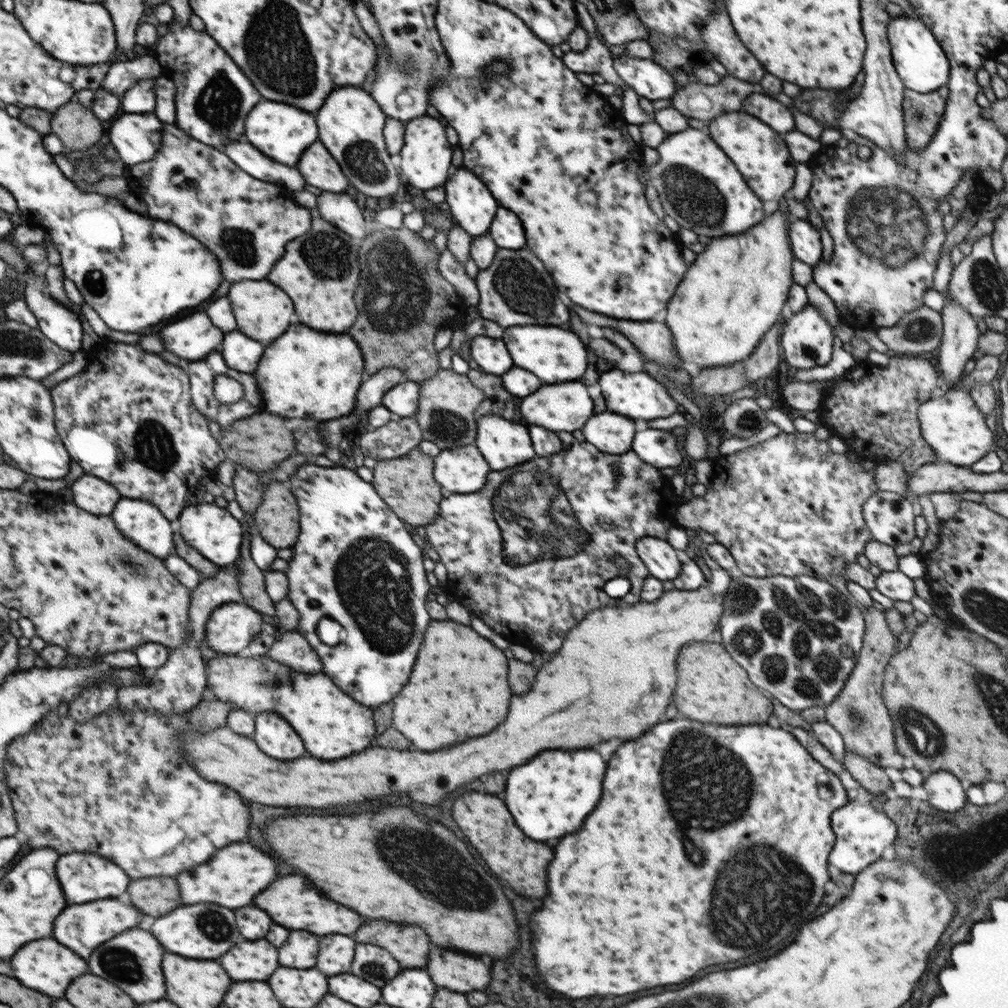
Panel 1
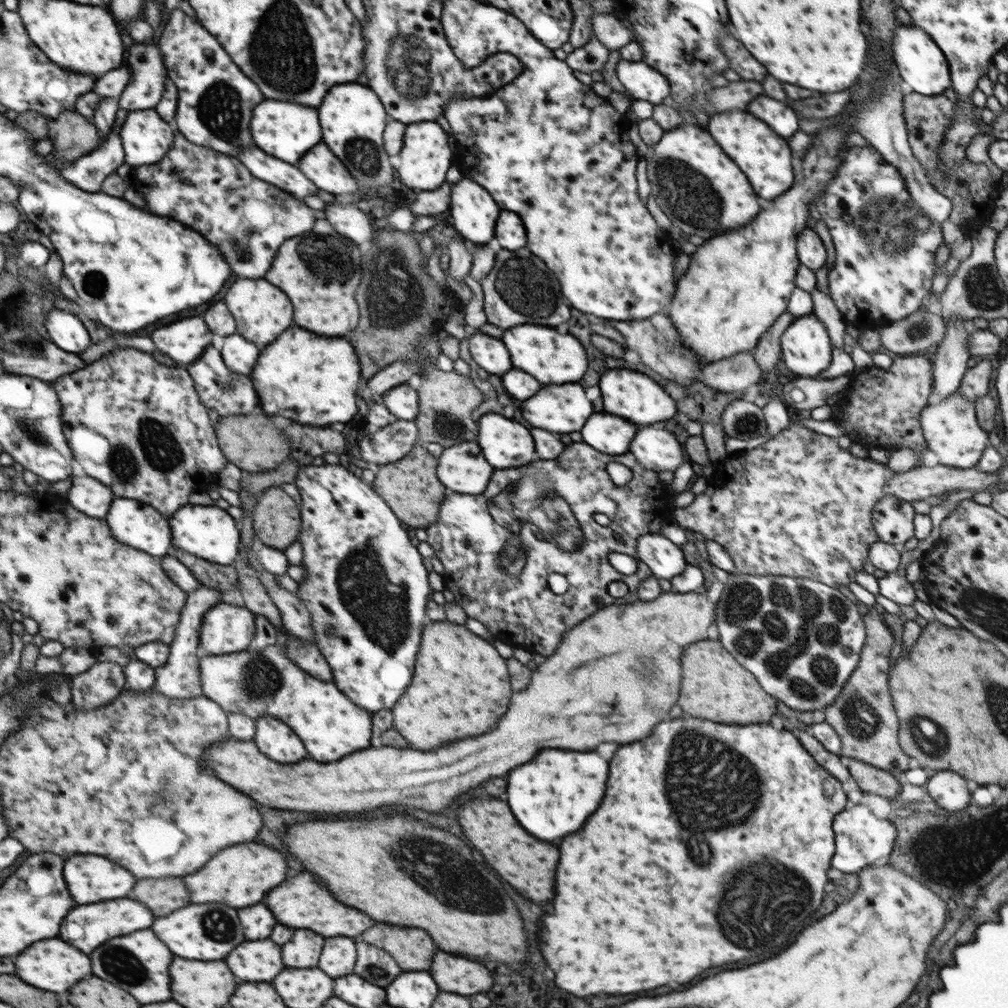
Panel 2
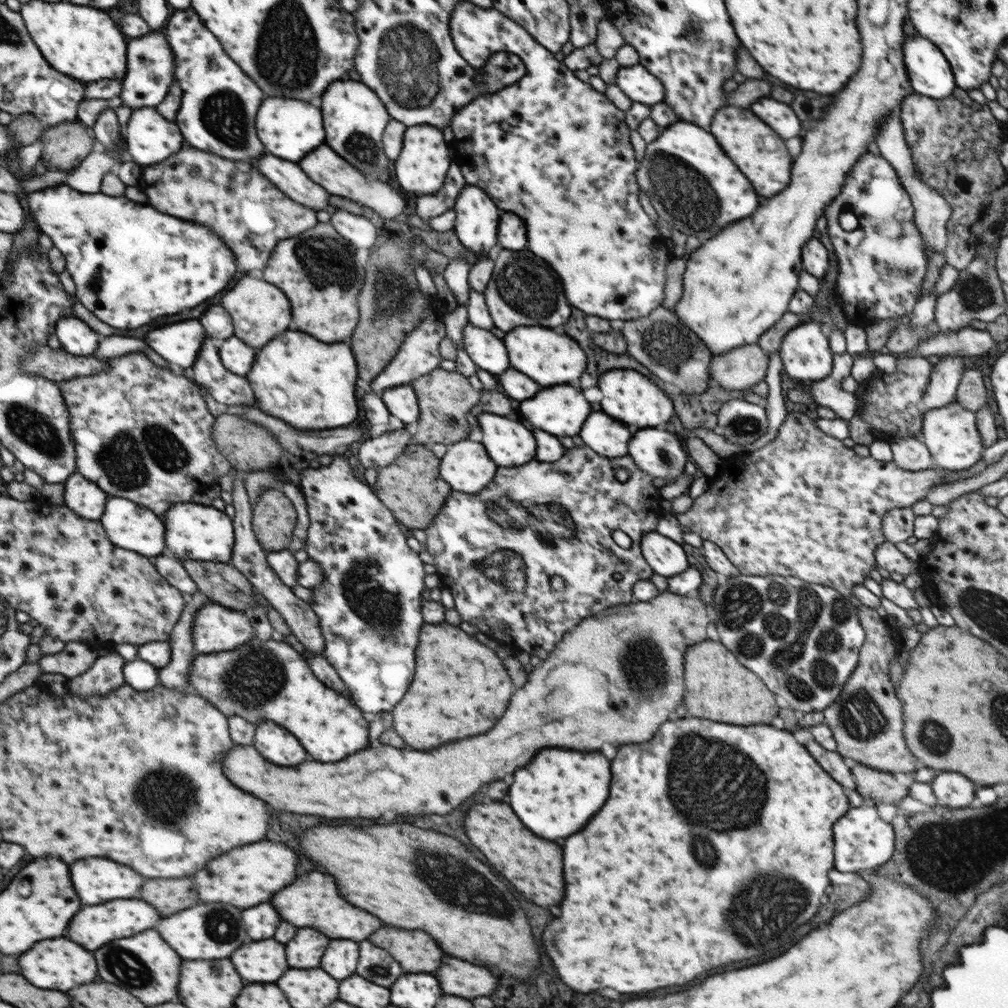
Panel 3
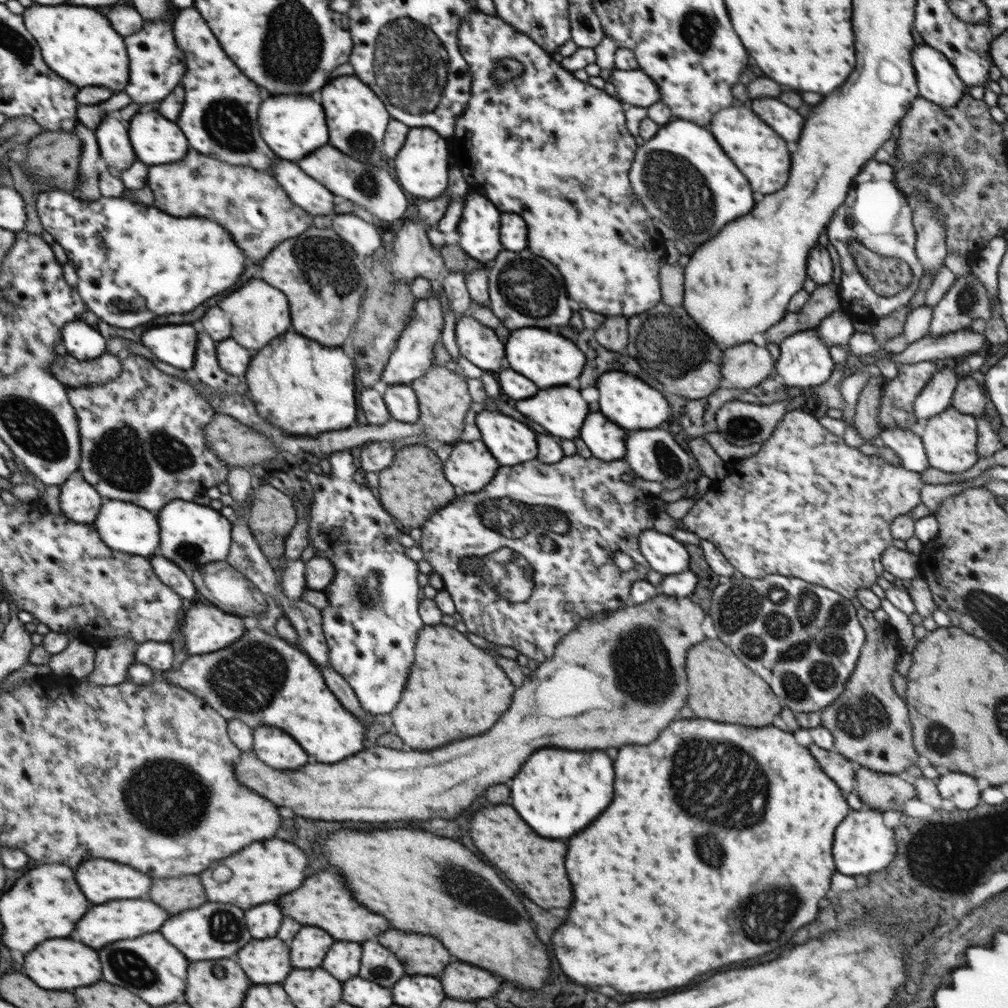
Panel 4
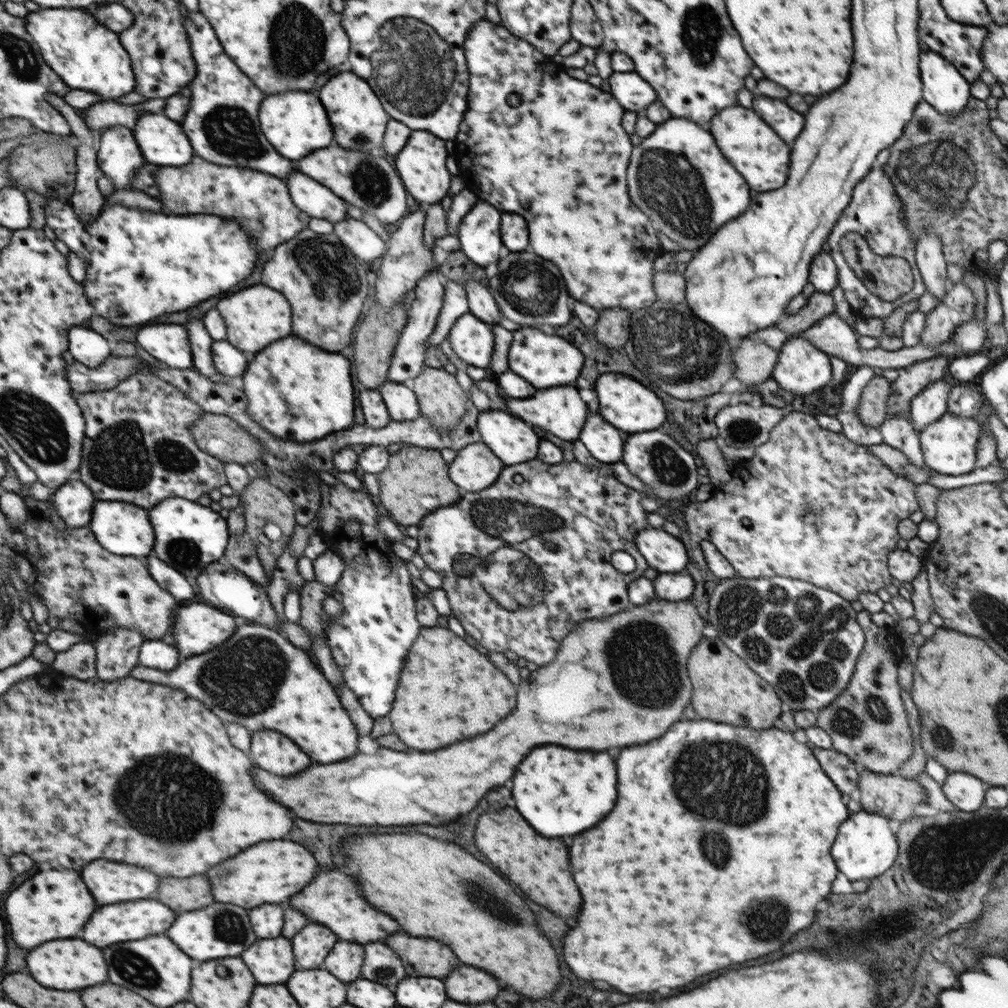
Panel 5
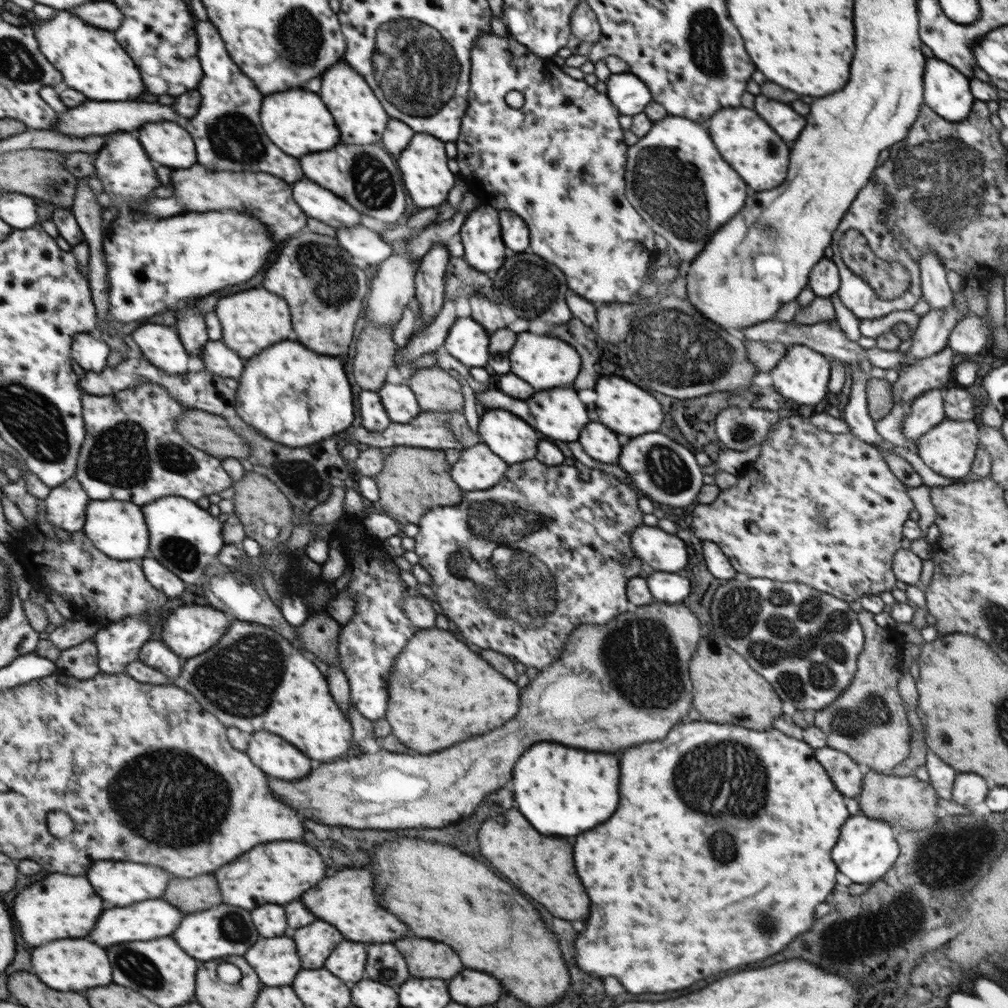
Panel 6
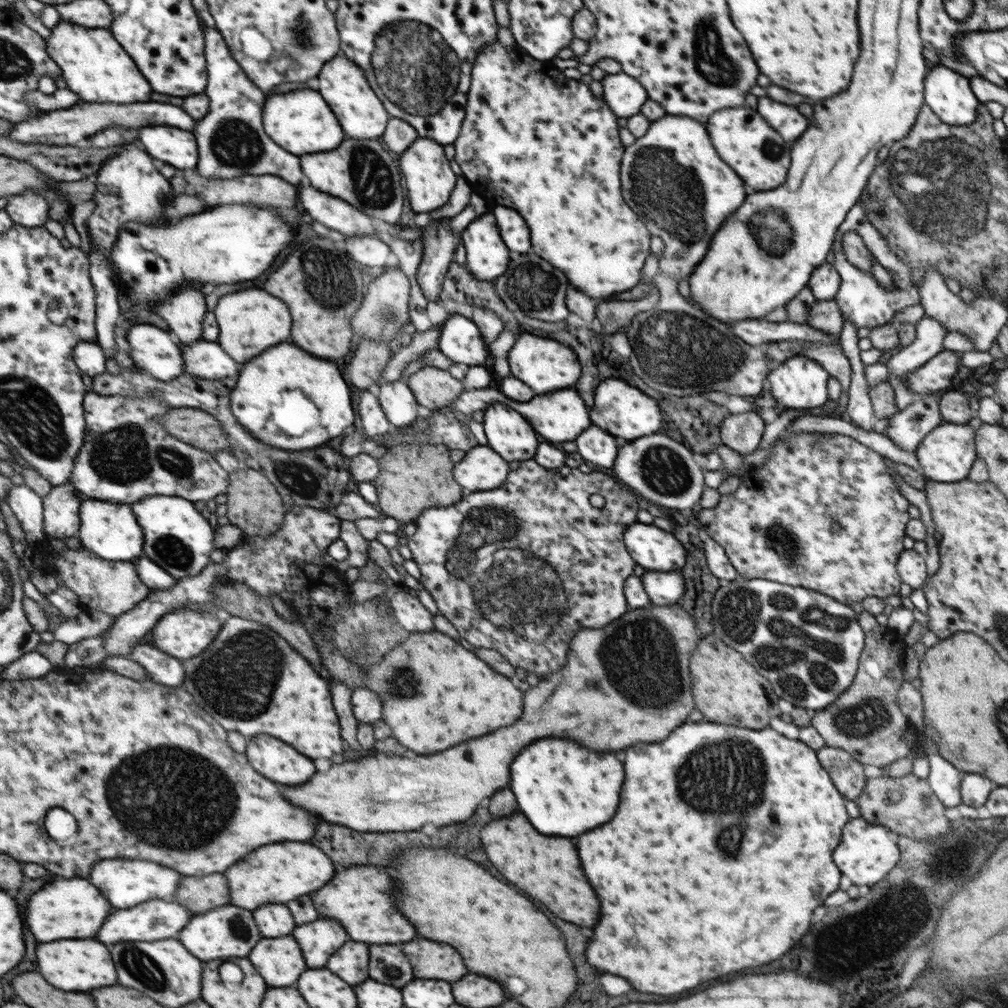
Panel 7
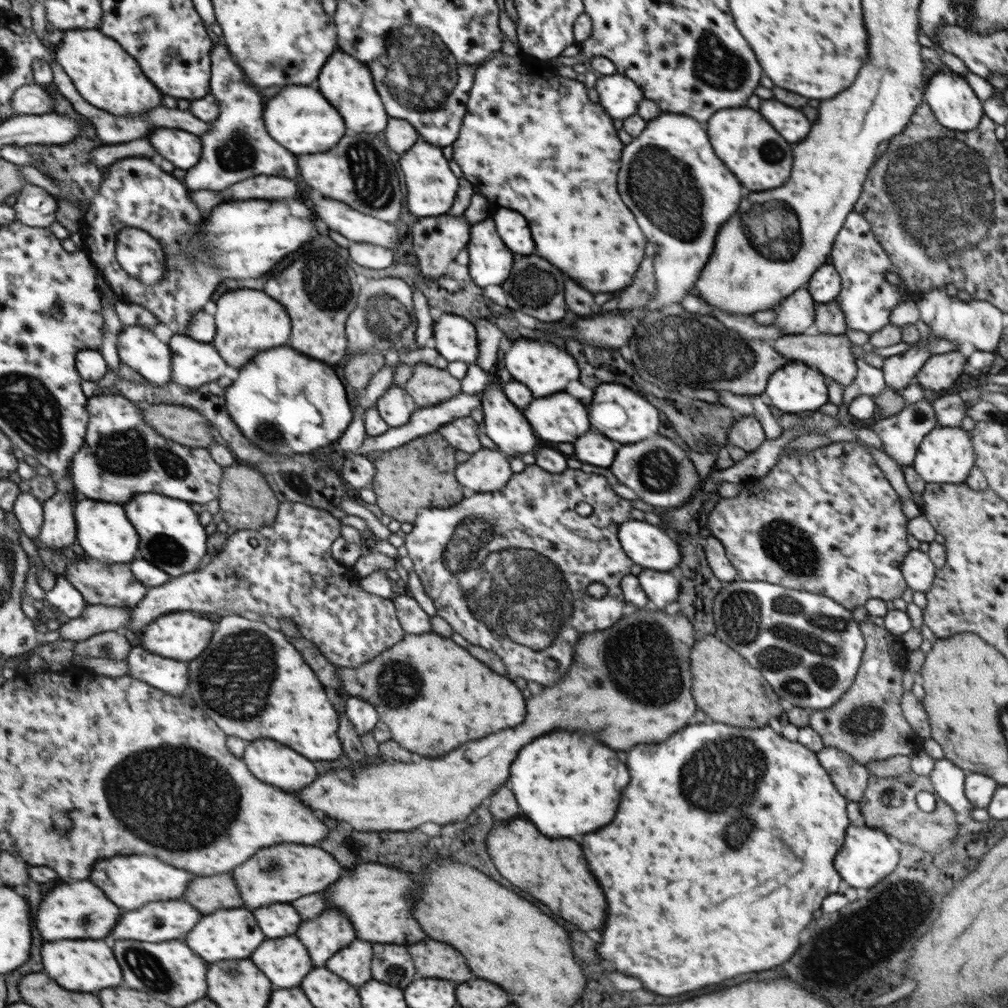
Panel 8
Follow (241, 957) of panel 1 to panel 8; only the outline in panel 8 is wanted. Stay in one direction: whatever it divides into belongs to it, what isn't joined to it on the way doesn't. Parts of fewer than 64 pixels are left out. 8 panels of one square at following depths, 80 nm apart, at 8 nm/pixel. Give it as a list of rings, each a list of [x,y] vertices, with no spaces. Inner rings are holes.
[[[296,936],[266,940],[252,956],[254,964],[266,972],[274,988],[294,988],[314,968],[306,948]]]

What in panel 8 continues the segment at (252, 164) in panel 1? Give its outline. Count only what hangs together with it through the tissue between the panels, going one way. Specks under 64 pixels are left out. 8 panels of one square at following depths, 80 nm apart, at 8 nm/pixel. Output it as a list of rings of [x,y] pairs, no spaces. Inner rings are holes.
[[[312,190],[310,202],[312,200],[314,206],[311,210],[318,216],[321,224],[330,230],[340,232],[349,241],[377,244],[392,251],[395,250],[395,246],[403,244],[399,243],[398,239],[402,227],[394,228],[382,220],[356,212],[342,202],[320,195],[318,191]]]

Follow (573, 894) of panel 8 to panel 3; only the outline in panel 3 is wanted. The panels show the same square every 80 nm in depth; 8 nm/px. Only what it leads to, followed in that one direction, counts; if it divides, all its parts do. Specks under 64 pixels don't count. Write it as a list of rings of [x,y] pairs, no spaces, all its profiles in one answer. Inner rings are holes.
[[[476,804],[466,816],[466,834],[490,864],[538,906],[556,906],[564,898],[562,848],[532,834],[508,804]]]

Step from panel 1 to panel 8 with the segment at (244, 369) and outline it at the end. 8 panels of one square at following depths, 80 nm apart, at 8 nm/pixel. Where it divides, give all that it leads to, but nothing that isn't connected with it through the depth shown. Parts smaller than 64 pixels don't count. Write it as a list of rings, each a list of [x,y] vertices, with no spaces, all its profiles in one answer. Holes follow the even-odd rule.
[[[188,335],[170,338],[173,350],[172,382],[186,388],[198,388],[217,378],[228,376],[232,381],[237,371],[228,366],[211,343],[197,342]]]

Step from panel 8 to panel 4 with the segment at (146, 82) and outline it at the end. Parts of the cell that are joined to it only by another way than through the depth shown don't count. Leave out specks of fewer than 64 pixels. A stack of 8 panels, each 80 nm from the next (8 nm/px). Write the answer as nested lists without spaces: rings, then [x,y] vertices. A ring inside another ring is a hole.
[[[35,4],[23,12],[26,28],[41,47],[45,63],[78,88],[106,87],[116,94],[129,84],[132,70],[126,40],[113,27],[108,17],[93,8],[78,5]]]

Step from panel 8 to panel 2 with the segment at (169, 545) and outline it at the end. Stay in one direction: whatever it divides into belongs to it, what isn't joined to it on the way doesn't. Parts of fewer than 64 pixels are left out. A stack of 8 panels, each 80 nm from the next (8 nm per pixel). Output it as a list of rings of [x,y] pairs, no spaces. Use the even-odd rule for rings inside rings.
[[[198,505],[186,506],[180,508],[172,518],[168,518],[174,522],[172,527],[173,544],[180,550],[192,553],[198,558],[202,558],[210,563],[218,565],[232,565],[232,560],[238,554],[238,546],[240,546],[241,530],[236,528],[234,518],[228,514],[226,510],[220,510],[216,505]]]

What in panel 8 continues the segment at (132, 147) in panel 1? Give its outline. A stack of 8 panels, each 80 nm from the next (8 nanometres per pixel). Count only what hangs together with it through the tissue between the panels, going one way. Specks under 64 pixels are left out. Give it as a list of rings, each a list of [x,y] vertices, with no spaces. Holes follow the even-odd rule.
[[[170,128],[154,130],[150,134],[150,142],[160,156],[184,170],[200,162],[202,148],[204,148],[198,136],[184,130],[170,130]]]

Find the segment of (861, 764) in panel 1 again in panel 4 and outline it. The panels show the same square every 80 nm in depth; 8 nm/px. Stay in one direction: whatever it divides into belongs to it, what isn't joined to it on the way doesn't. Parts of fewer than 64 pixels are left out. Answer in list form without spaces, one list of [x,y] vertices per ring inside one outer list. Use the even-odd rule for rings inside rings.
[[[862,767],[856,773],[856,793],[864,807],[902,812],[904,802],[917,798],[912,780],[901,774],[884,774]]]

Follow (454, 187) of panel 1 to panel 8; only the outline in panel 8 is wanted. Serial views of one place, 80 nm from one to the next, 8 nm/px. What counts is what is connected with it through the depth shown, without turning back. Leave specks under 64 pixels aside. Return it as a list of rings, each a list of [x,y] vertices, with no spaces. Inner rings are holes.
[[[492,216],[471,225],[469,254],[470,279],[478,286],[504,284],[513,267],[513,252],[498,236]]]

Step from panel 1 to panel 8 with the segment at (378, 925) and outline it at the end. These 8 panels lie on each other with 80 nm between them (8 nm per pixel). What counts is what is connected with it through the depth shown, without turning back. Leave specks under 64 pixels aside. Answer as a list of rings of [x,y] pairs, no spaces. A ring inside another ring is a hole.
[[[426,940],[408,948],[416,964],[418,974],[432,978],[448,978],[452,982],[466,982],[472,978],[470,968],[466,966],[462,954],[448,944]]]

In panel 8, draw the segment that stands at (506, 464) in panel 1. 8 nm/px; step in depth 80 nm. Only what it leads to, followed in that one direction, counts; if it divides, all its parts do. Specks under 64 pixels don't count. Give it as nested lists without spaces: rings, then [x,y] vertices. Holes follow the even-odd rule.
[[[488,383],[482,393],[481,408],[484,412],[484,430],[502,454],[535,454],[536,434],[524,414],[504,396],[497,383]]]

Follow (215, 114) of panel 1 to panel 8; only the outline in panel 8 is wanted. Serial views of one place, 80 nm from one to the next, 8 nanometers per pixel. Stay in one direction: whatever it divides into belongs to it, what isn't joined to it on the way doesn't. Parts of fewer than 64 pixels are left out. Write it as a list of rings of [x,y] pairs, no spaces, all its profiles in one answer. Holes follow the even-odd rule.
[[[215,39],[213,50],[213,91],[218,98],[220,116],[208,122],[211,130],[202,136],[202,144],[206,152],[202,152],[201,160],[196,168],[186,170],[187,188],[194,190],[226,190],[233,184],[258,175],[279,176],[287,179],[296,177],[298,166],[296,156],[286,152],[278,142],[274,142],[266,132],[265,122],[262,120],[262,96],[254,92],[256,88],[248,84],[242,70],[232,62],[232,56],[222,40]]]

